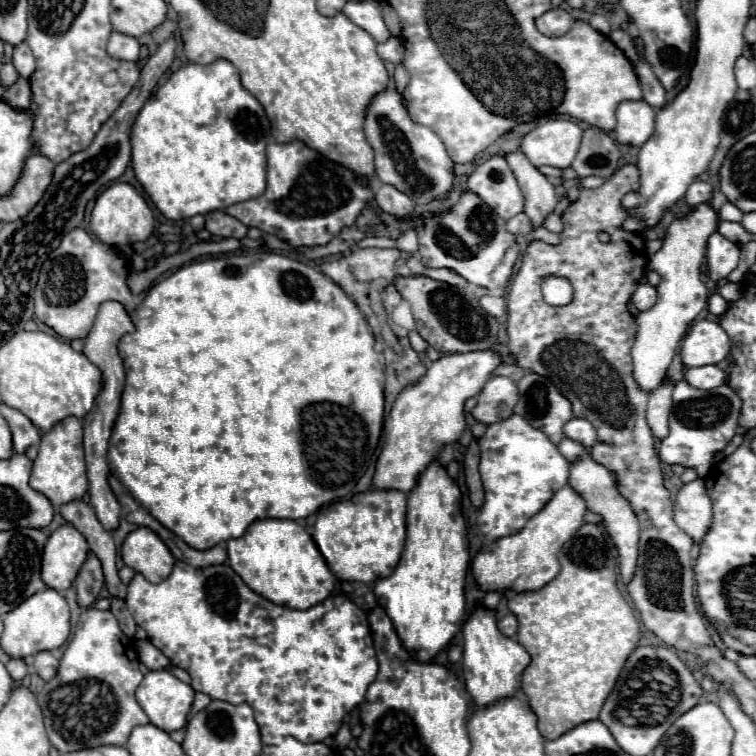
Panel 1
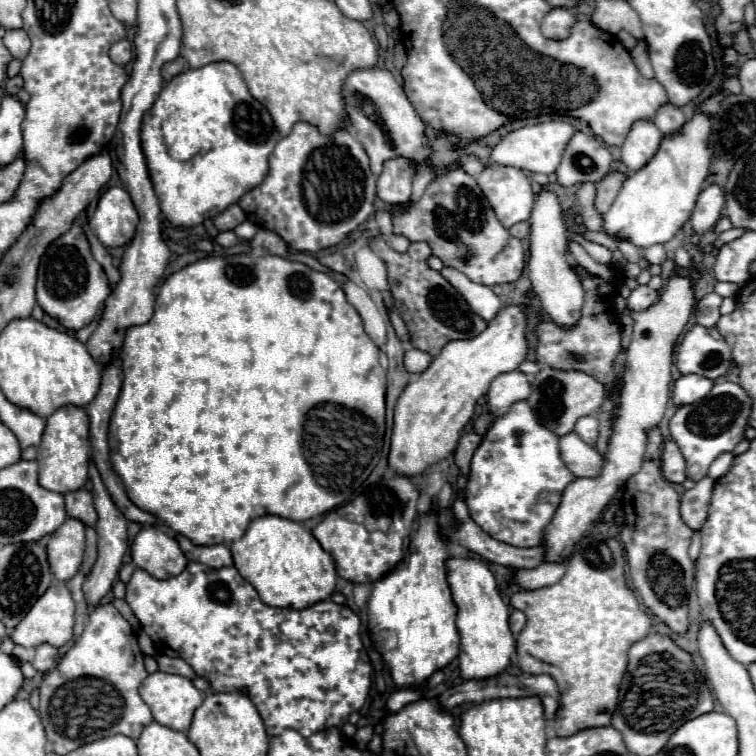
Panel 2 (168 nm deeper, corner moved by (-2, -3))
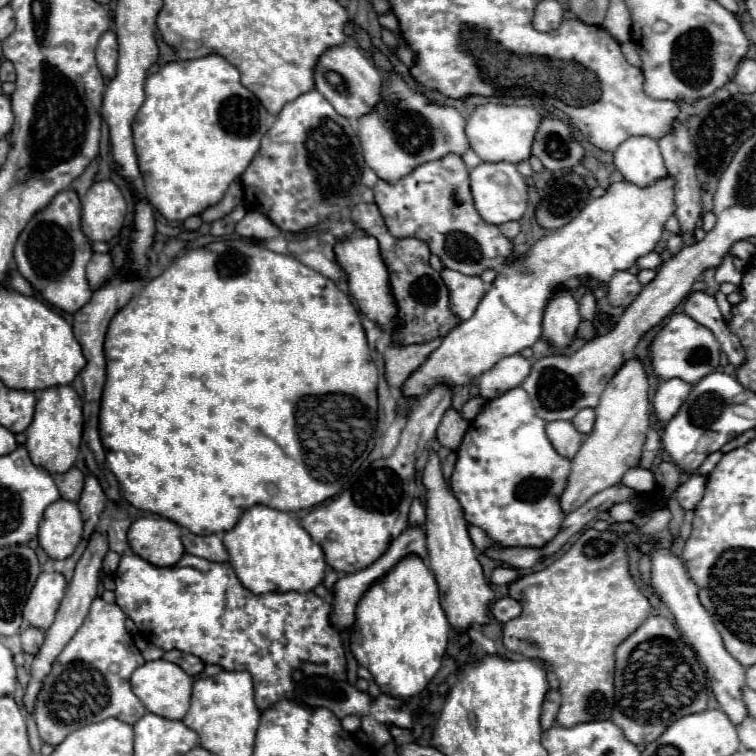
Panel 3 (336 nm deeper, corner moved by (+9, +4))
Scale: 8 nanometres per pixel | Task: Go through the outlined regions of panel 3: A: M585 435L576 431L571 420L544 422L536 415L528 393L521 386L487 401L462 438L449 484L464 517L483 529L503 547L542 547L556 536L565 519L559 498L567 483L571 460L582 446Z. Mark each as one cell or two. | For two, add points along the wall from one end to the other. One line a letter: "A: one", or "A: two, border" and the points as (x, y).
A: two, border (546, 422), (544, 429), (549, 443), (559, 454), (570, 460)

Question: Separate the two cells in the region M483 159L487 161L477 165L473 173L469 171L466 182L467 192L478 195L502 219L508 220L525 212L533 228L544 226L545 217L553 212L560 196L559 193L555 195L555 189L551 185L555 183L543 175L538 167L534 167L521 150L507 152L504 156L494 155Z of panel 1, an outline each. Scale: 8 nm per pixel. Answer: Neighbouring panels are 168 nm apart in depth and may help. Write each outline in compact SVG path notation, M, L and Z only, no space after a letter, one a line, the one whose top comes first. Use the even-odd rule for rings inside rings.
M521 150L507 152L504 158L524 195L524 212L533 228L544 226L545 217L553 212L560 196L559 193L555 195L551 185L555 183L543 175L538 167L534 167Z
M494 155L483 159L487 161L483 161L481 165L477 165L473 173L469 171L469 178L466 182L467 192L478 195L478 197L480 197L485 204L489 205L502 219L508 220L524 212L524 195L504 156Z

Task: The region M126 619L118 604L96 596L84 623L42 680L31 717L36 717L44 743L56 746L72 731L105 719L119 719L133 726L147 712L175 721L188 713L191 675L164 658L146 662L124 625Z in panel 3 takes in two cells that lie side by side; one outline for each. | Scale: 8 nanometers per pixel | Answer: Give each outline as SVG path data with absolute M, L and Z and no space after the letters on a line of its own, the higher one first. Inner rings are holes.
M100 595L96 596L84 623L42 680L31 717L36 717L38 733L44 743L56 746L72 731L105 719L119 719L133 726L147 713L131 687L132 673L146 660L124 625L126 619L118 604L107 603Z
M164 658L144 663L132 673L131 687L146 712L175 721L182 720L188 713L193 681L191 675L185 673L176 663L169 663Z

